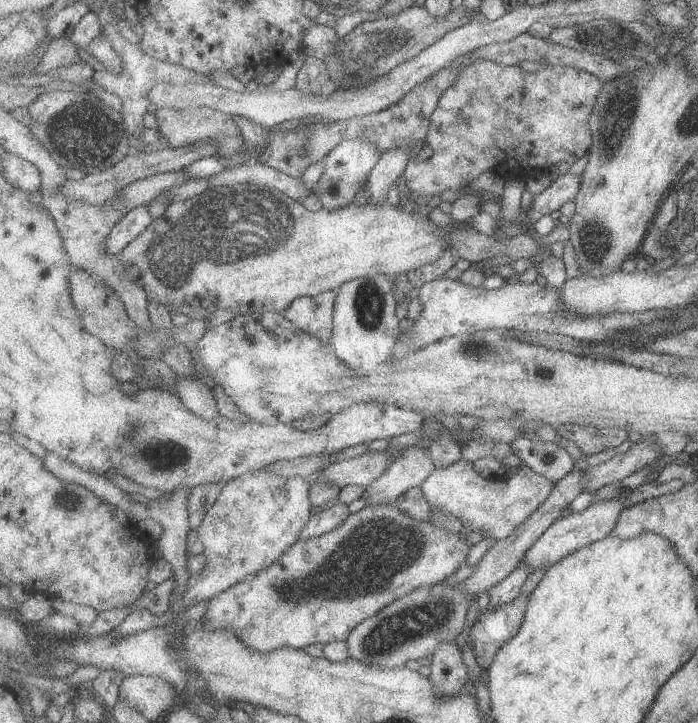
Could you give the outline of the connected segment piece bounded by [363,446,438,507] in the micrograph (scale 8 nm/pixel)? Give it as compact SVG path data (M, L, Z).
M413 446L405 450L403 457L366 488L363 493L368 499L365 507L394 504L405 492L421 487L437 470L428 448Z

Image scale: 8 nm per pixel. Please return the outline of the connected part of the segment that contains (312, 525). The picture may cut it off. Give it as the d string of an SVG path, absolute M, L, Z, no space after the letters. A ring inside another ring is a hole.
M336 502L322 509L314 510L310 522L303 530L299 541L321 537L323 534L333 533L351 517L351 510L347 504Z

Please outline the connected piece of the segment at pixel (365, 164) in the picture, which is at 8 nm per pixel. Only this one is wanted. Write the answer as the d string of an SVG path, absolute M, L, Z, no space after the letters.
M348 139L341 142L324 158L325 173L319 180L314 192L326 210L342 210L355 201L355 196L365 191L368 179L383 153L372 143Z

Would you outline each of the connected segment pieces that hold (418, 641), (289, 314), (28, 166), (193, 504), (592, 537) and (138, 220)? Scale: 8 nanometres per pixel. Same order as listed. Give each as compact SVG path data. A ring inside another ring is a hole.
M440 583L439 585L419 588L411 592L408 596L393 602L381 613L375 614L365 623L359 624L351 632L350 638L347 640L351 657L371 665L389 669L405 667L405 662L408 660L416 661L419 658L431 657L444 641L456 639L465 630L470 597L473 596L460 592L456 588L456 583L453 586Z
M335 290L315 297L300 297L291 304L283 316L320 342L332 343L337 301L338 292Z
M6 152L2 158L6 178L19 189L35 192L42 191L43 176L40 169L21 156Z
M208 483L192 489L188 499L190 513L190 529L198 530L205 521L208 511L219 498L223 484Z
M619 497L611 500L599 501L590 504L582 512L571 513L564 518L558 519L544 534L537 540L537 543L525 554L523 563L526 563L533 571L552 567L562 559L571 555L576 549L602 540L615 526L618 515L621 513L625 498Z
M147 205L136 207L130 211L120 222L113 228L111 235L105 242L104 250L111 256L116 256L119 252L126 250L127 244L135 241L141 232L145 232L152 224L151 214Z

